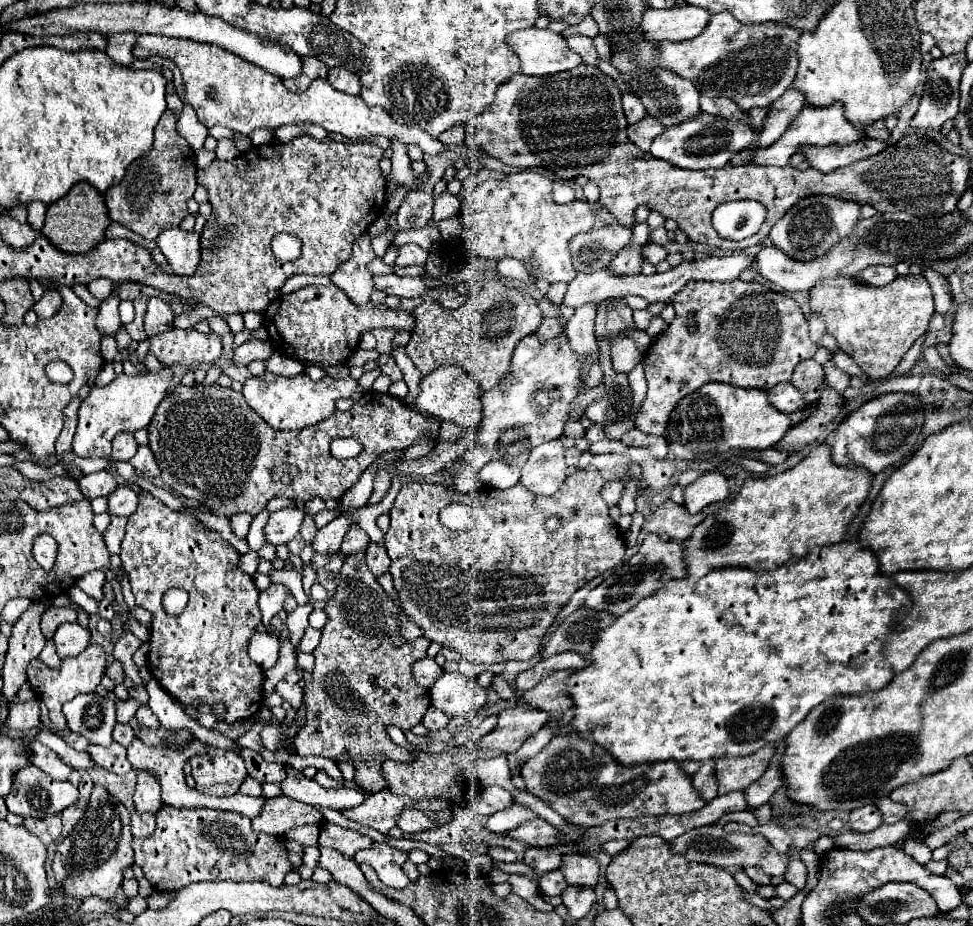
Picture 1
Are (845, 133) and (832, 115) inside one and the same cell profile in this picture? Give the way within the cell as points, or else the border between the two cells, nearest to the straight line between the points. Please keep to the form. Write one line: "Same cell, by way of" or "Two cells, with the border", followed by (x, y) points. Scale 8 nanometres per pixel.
Same cell, by way of (838, 124)

